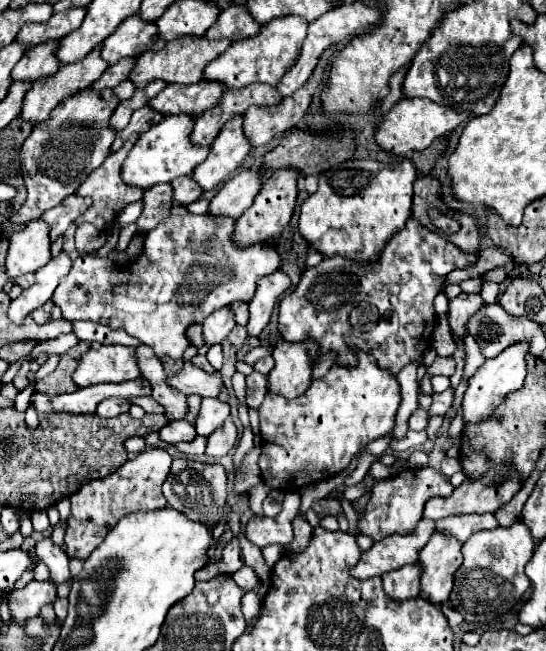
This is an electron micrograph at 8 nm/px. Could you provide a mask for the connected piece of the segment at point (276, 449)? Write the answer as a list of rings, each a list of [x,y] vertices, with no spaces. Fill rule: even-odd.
[[[359,354],[359,366],[353,366],[353,368],[347,368],[347,366],[331,366],[331,370],[329,370],[323,378],[313,380],[311,386],[309,386],[309,390],[307,390],[305,394],[301,394],[299,398],[287,400],[287,398],[283,398],[283,396],[279,396],[279,394],[269,392],[269,394],[265,396],[265,400],[263,400],[263,404],[259,406],[259,420],[261,420],[261,456],[259,456],[259,468],[261,468],[261,478],[263,478],[263,482],[265,482],[269,488],[277,488],[277,490],[301,490],[301,488],[305,488],[307,484],[315,484],[315,482],[319,482],[319,480],[323,480],[323,478],[327,480],[327,478],[331,478],[331,476],[343,472],[343,470],[349,466],[353,454],[357,454],[363,446],[367,446],[369,442],[373,442],[373,440],[385,436],[389,430],[393,430],[395,412],[397,412],[397,408],[399,408],[399,402],[401,402],[401,394],[399,394],[399,384],[397,384],[397,380],[395,380],[387,370],[381,370],[369,354]]]

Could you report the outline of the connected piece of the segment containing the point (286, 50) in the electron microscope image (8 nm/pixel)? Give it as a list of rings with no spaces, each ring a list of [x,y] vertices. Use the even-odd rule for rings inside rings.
[[[301,16],[271,20],[271,24],[265,24],[265,28],[261,28],[257,36],[233,42],[221,56],[217,56],[211,64],[207,64],[207,70],[203,70],[203,80],[219,82],[223,84],[225,90],[239,90],[255,82],[277,86],[281,76],[299,58],[305,38],[307,38],[307,22]]]

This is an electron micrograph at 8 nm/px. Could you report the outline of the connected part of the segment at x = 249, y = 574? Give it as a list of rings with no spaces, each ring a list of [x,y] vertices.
[[[243,566],[239,572],[231,574],[231,578],[233,578],[233,580],[237,582],[237,586],[241,586],[245,592],[255,590],[255,588],[257,588],[257,584],[259,584],[257,574],[255,574],[251,568],[247,568],[247,566]]]

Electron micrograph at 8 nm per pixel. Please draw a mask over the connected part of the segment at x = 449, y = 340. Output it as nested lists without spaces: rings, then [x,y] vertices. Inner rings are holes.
[[[441,314],[437,318],[437,328],[433,332],[433,346],[439,356],[453,356],[453,352],[455,352],[455,340],[449,332],[449,324],[447,324],[445,314]]]

